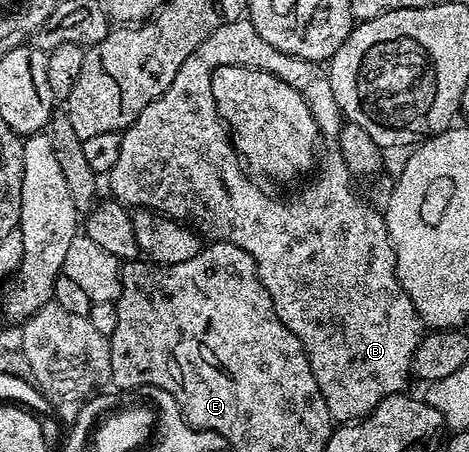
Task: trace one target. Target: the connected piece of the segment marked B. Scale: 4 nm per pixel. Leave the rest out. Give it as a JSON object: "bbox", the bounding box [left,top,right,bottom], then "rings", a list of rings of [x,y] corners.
{"bbox":[108,17,424,425],"rings":[[[243,17],[236,20],[235,23],[220,25],[220,29],[216,29],[216,33],[212,33],[212,37],[208,37],[208,41],[204,41],[201,51],[192,57],[188,57],[188,61],[184,61],[184,65],[180,65],[180,73],[176,73],[176,81],[172,81],[172,85],[168,85],[166,92],[156,101],[152,101],[152,105],[148,105],[148,109],[144,109],[144,113],[140,113],[136,117],[136,121],[131,127],[127,127],[125,131],[121,132],[122,144],[120,145],[120,157],[116,157],[116,165],[112,165],[112,169],[108,173],[110,187],[114,190],[111,191],[113,198],[130,209],[149,209],[155,213],[161,212],[163,216],[179,220],[183,224],[194,224],[203,236],[210,235],[206,237],[209,237],[211,240],[235,243],[238,247],[245,249],[254,258],[254,263],[258,266],[258,276],[262,279],[264,289],[268,289],[268,297],[272,297],[272,305],[282,319],[282,324],[292,333],[296,333],[296,337],[304,345],[306,356],[312,369],[312,377],[316,377],[316,385],[324,397],[324,405],[328,405],[328,413],[330,414],[331,420],[335,424],[345,425],[364,419],[367,415],[371,415],[374,412],[376,405],[380,405],[380,401],[384,401],[390,395],[403,394],[407,390],[406,382],[412,379],[414,354],[424,334],[422,318],[418,315],[418,311],[414,307],[414,302],[410,299],[410,294],[402,288],[402,283],[398,280],[398,266],[396,265],[394,243],[390,240],[390,234],[386,228],[386,220],[383,212],[379,208],[377,211],[372,204],[365,203],[354,192],[354,187],[350,184],[352,182],[350,170],[346,168],[344,161],[340,157],[326,159],[323,163],[321,160],[316,167],[316,174],[318,173],[318,176],[303,191],[296,192],[291,199],[273,199],[272,196],[265,195],[253,183],[255,180],[244,170],[243,160],[235,150],[231,136],[228,134],[228,128],[221,116],[218,115],[216,101],[213,100],[210,75],[219,66],[228,66],[230,64],[255,67],[267,71],[282,81],[286,81],[288,85],[292,85],[293,89],[298,90],[303,95],[308,109],[314,115],[319,136],[323,140],[337,140],[339,133],[342,131],[344,116],[340,105],[336,105],[336,96],[332,93],[329,74],[317,63],[313,63],[307,59],[301,59],[295,55],[289,55],[272,45],[268,45],[268,41],[264,41],[264,37],[260,37],[256,33],[256,29],[251,25],[249,18]]]}

